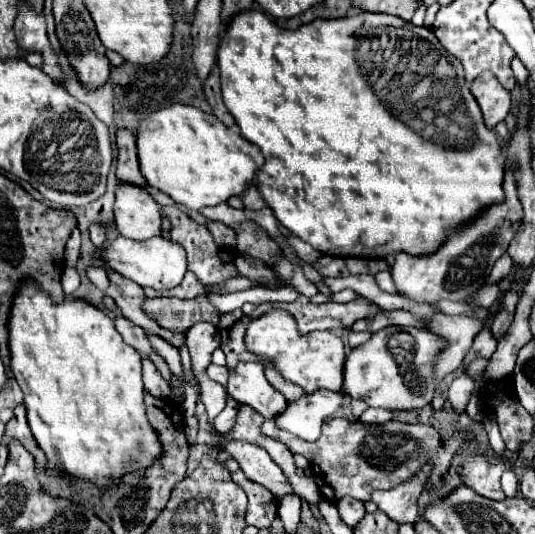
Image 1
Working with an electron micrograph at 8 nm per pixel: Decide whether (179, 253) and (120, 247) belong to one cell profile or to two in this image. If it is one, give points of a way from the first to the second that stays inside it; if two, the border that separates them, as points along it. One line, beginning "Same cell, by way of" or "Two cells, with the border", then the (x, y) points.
Same cell, by way of (149, 263)

